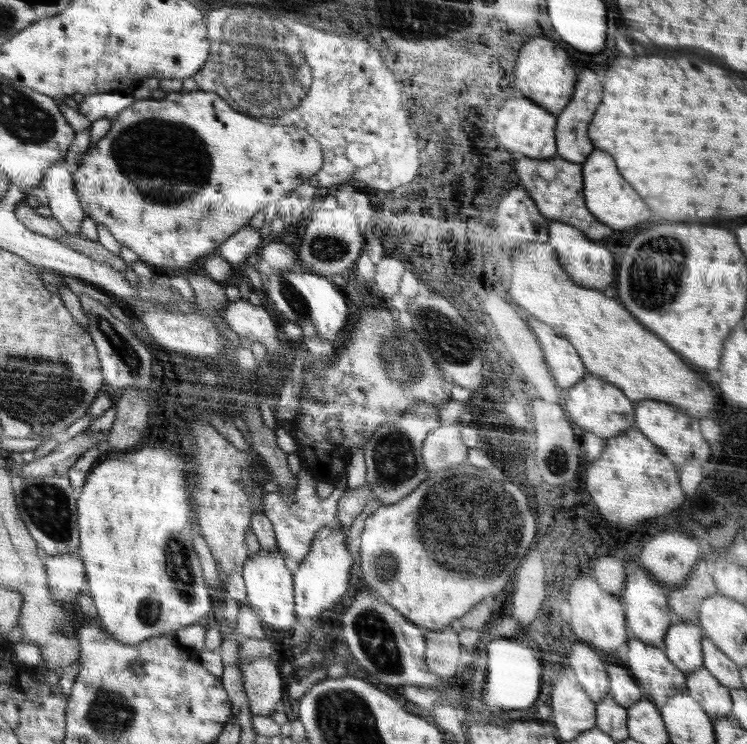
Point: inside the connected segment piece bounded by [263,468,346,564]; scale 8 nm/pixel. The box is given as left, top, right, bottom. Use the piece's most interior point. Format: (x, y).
(295, 521)

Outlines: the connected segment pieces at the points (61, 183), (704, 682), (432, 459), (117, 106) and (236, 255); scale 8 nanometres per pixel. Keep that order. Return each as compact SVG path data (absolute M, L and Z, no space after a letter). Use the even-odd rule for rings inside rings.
M64 164L46 168L39 188L48 197L48 208L52 211L52 217L68 232L68 234L80 235L81 224L84 218L84 209L78 201L78 195L74 193L75 180L73 174L68 172Z
M704 668L685 677L687 693L690 693L692 698L702 706L702 709L710 716L710 720L714 722L731 716L730 688L720 684Z
M440 424L425 438L421 450L427 478L439 470L467 463L468 449L462 441L459 424Z
M108 92L95 95L85 95L79 104L79 111L91 122L100 118L113 121L116 115L133 103L131 92Z
M251 225L240 227L232 236L229 236L220 246L221 258L228 263L246 262L248 258L262 246L260 230Z

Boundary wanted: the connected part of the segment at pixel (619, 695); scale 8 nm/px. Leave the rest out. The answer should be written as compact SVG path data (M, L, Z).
M607 666L606 672L609 680L609 695L624 708L632 706L645 697L643 690L632 678L625 666Z

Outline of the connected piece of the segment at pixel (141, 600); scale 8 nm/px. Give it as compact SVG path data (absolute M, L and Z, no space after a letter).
M141 445L131 451L107 454L106 458L98 460L88 473L86 482L78 492L76 507L77 527L79 528L78 553L85 566L86 586L89 587L89 593L97 610L97 620L100 620L104 628L112 635L109 636L111 639L122 643L124 646L138 646L138 643L160 635L173 637L178 629L203 622L208 612L214 610L212 592L205 583L202 568L200 568L200 558L198 558L198 554L196 554L196 550L192 546L192 524L194 524L194 520L190 520L192 518L192 500L190 500L190 492L188 492L190 474L186 472L187 464L189 464L189 460L186 459L186 452L183 451L180 445Z

